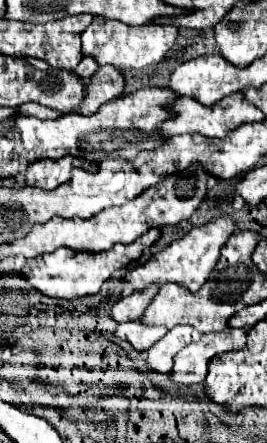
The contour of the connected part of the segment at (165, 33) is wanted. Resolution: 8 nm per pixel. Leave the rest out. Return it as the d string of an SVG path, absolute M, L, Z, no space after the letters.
M95 16L95 20L81 34L81 52L83 56L93 56L101 66L111 64L115 68L145 68L161 62L179 36L177 26L173 24L143 24L143 26L127 26L117 20L105 20L103 16Z

